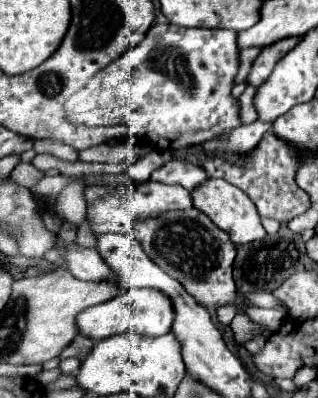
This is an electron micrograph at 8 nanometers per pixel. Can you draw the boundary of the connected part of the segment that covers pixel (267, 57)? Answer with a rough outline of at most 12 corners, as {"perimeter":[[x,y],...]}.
{"perimeter":[[286,37],[262,49],[248,75],[260,85],[302,37]]}

